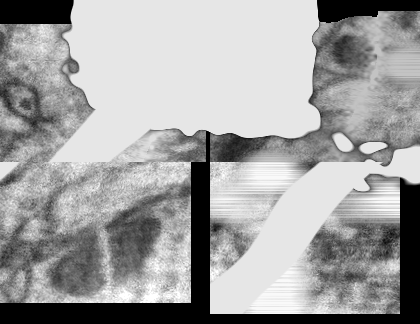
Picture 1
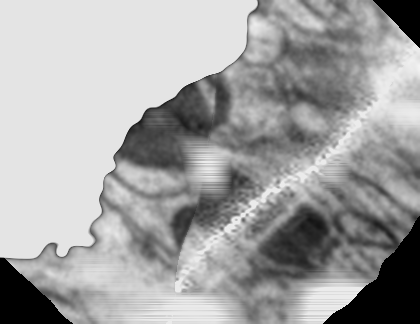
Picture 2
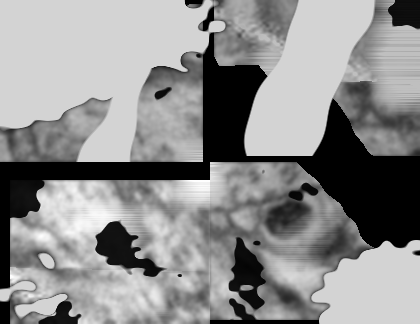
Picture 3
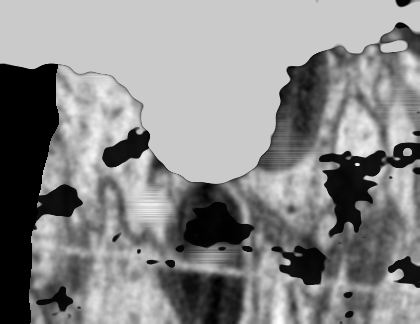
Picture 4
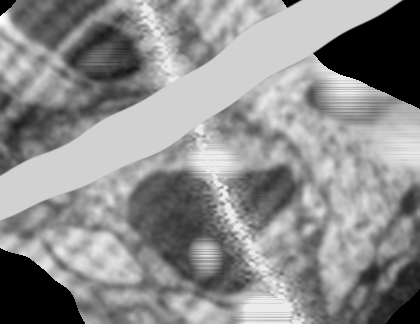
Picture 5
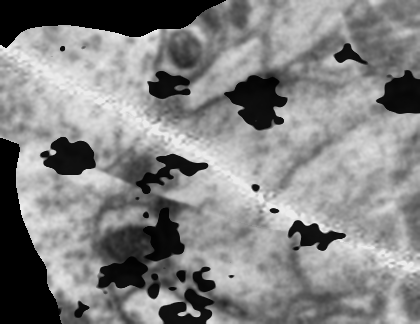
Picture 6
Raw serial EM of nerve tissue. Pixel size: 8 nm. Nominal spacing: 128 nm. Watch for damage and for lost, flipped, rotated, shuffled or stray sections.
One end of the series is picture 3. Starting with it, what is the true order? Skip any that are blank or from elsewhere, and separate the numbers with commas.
3, 6, 1, 5, 4, 2

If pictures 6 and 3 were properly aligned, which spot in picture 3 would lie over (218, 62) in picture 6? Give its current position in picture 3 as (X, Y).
(293, 255)

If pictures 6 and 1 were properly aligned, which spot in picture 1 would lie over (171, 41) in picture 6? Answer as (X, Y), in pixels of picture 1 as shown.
(339, 44)

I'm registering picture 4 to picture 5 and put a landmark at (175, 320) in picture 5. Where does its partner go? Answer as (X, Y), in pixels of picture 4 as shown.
(367, 64)

